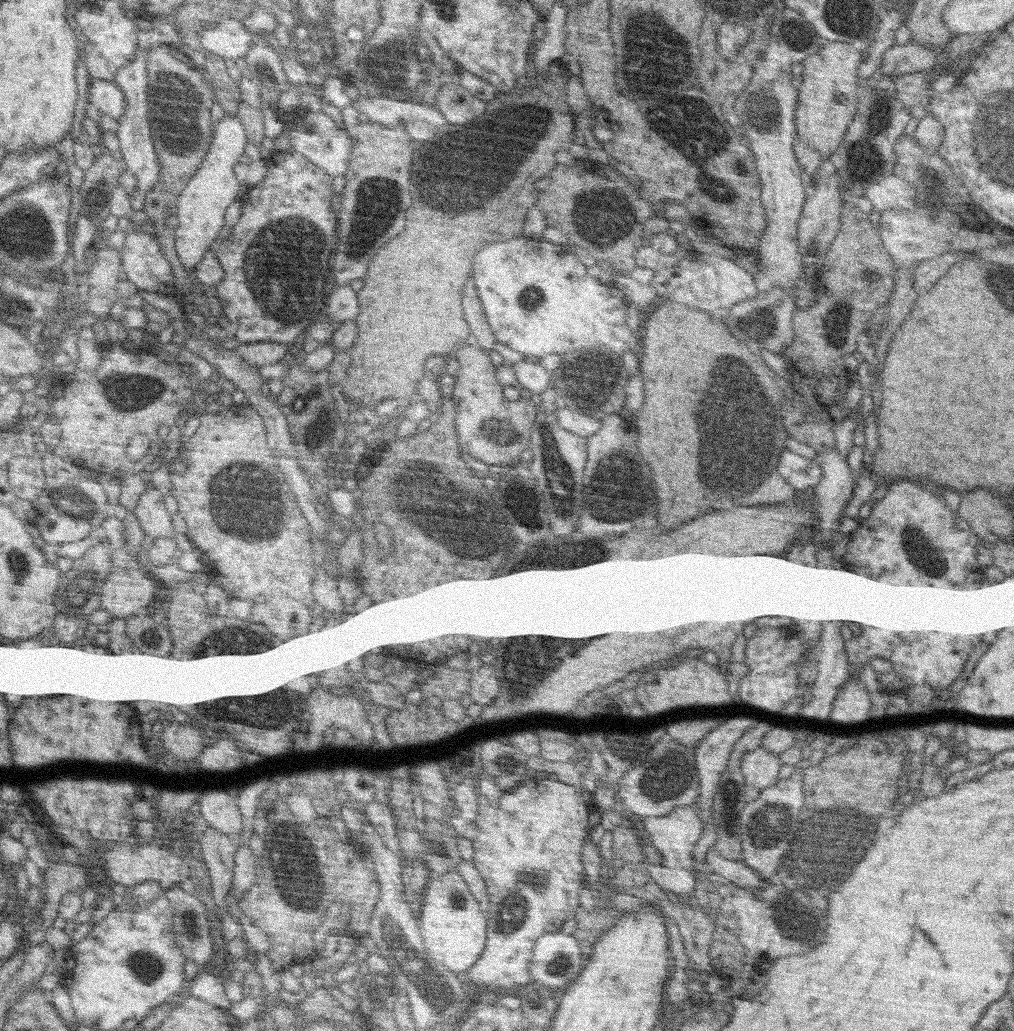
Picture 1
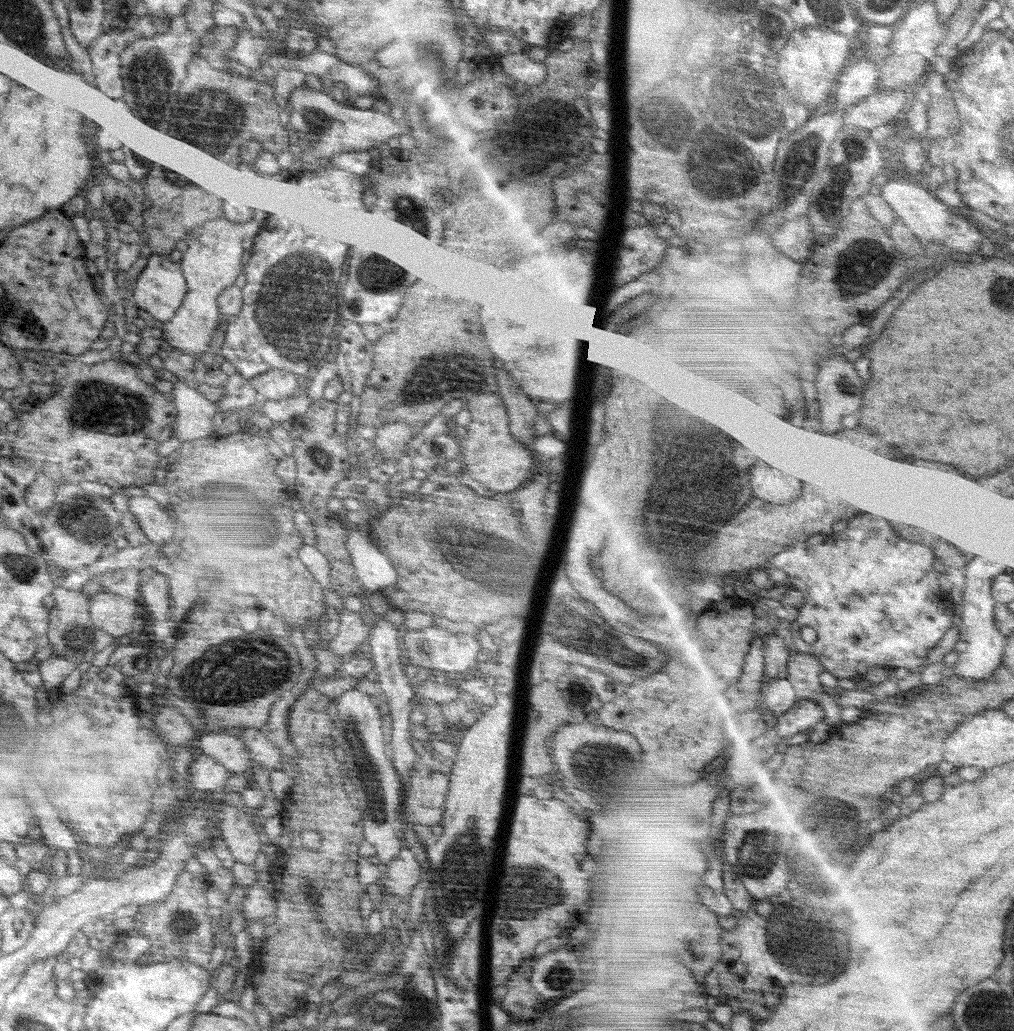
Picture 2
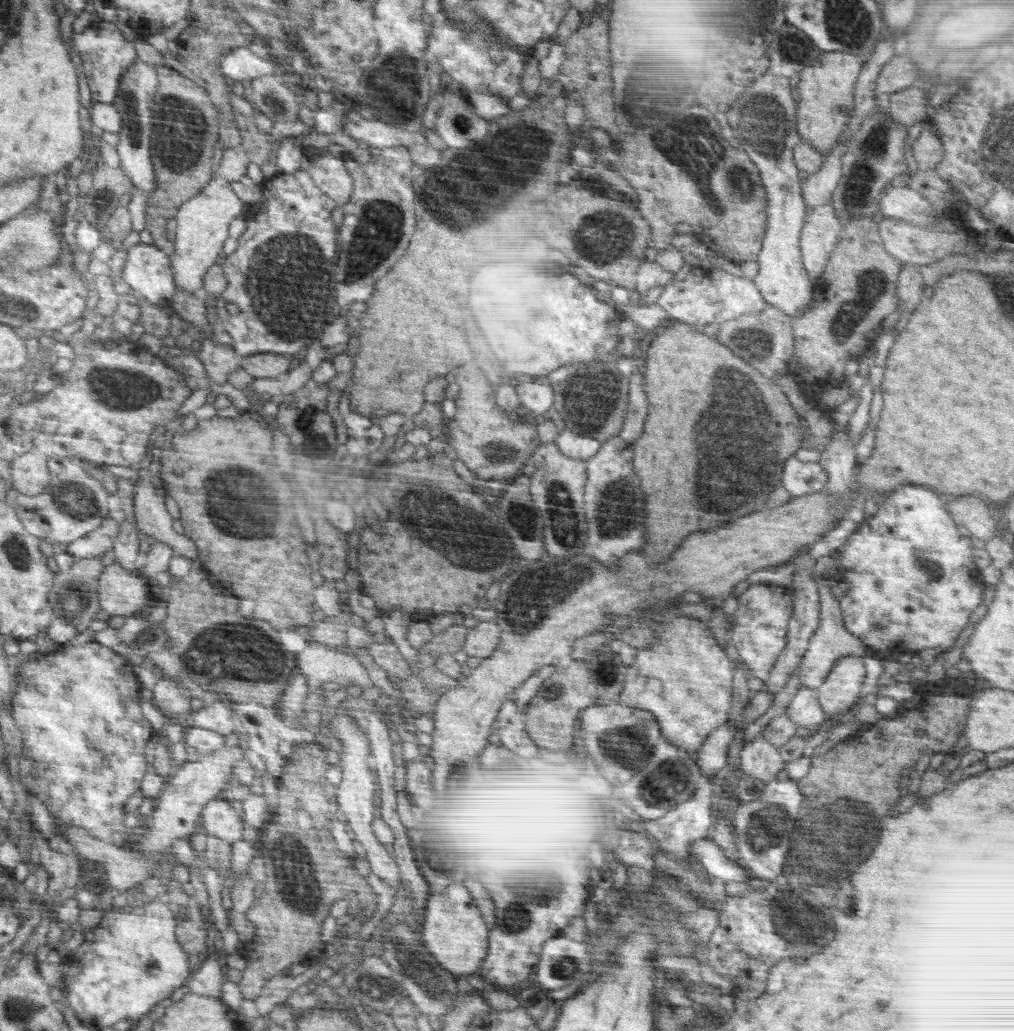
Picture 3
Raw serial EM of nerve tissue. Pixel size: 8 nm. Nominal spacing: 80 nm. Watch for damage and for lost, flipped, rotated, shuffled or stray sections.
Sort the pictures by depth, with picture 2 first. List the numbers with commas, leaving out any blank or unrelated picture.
2, 3, 1

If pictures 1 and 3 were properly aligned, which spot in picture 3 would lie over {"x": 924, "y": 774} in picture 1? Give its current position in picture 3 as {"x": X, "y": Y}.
{"x": 924, "y": 771}

